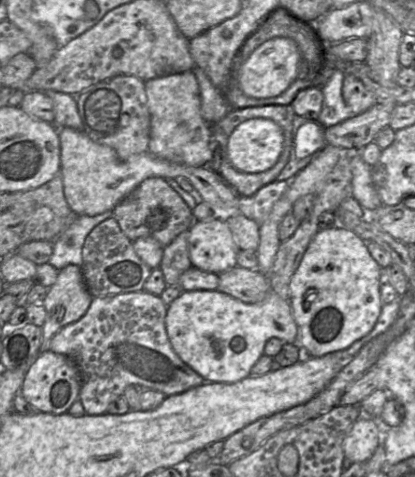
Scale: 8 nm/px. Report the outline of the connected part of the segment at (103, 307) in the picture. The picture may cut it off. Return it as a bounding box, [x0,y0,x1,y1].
[49,290,205,415]

